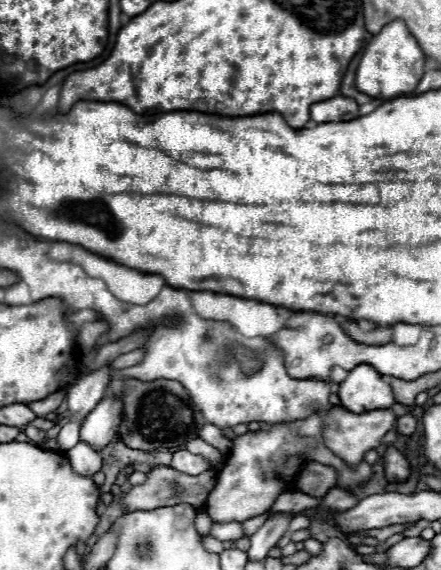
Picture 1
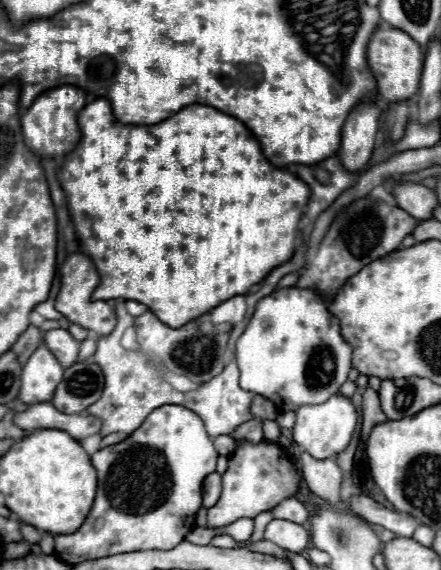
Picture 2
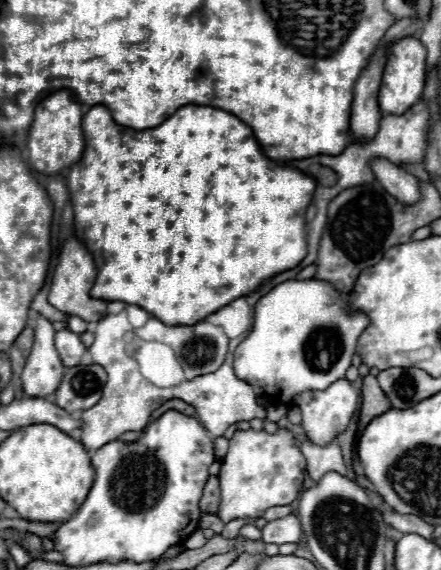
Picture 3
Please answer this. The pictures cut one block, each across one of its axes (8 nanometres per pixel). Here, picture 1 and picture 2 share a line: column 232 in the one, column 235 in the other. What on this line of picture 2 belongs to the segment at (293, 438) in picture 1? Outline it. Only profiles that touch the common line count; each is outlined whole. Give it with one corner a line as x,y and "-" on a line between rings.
236,440
236,448
230,456
230,466
222,474
222,496
214,508
208,510
208,526
222,528
240,518
256,518
260,512
272,510
286,498
294,498
298,492
300,476
290,460
290,456
272,442
250,444
246,440

